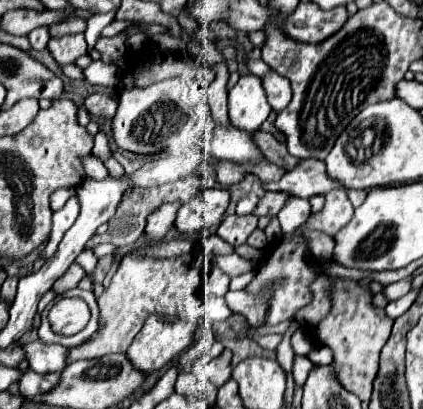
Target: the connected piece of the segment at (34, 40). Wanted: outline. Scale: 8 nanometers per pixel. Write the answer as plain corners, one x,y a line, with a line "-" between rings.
37,27
37,29
31,31
27,37
29,37
29,43
31,43
33,49
45,49
45,47
47,47
47,41
49,41
47,27

